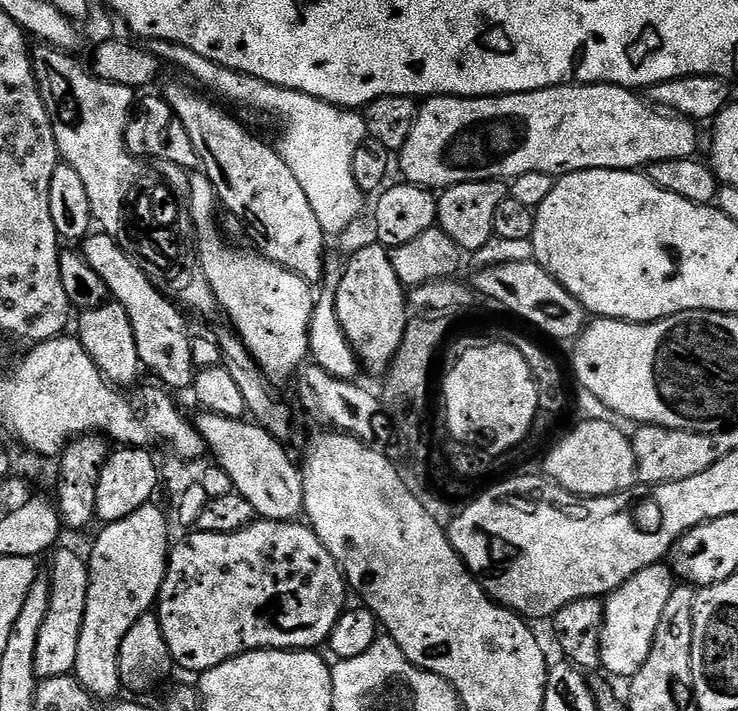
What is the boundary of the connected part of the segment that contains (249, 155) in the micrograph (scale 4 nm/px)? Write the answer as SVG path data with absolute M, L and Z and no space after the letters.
M172 84L162 92L164 101L178 114L182 126L186 126L186 134L190 134L190 142L200 159L200 168L203 175L208 177L208 181L214 186L216 195L220 198L220 203L225 209L228 208L240 220L245 220L252 227L252 232L256 235L255 247L259 249L268 259L275 264L281 264L286 270L298 274L302 279L309 282L320 282L324 279L324 240L326 234L322 230L322 222L318 222L317 215L314 214L313 207L310 206L306 193L302 191L302 185L298 178L294 178L294 173L290 171L290 166L282 162L279 152L271 143L263 144L256 136L251 136L230 113L227 107L219 108L215 104L215 99L207 100L204 96L199 96L192 88L187 88L184 84Z

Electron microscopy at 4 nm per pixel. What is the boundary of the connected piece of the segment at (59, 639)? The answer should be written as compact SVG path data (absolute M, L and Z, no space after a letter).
M63 546L51 553L52 604L48 607L46 622L38 630L38 650L34 650L34 670L40 680L49 680L75 673L78 658L78 638L82 634L82 622L86 614L88 593L88 561L83 555L71 552Z

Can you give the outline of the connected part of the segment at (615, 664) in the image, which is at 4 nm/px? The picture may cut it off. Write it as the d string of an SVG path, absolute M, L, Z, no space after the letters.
M661 562L642 570L604 600L604 625L600 639L602 668L609 677L631 678L645 666L654 646L658 622L662 619L666 602L674 587L674 573L667 563Z

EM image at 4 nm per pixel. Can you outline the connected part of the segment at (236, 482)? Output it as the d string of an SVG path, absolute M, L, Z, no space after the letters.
M205 411L199 415L194 423L202 434L207 451L212 452L218 467L230 474L233 489L254 506L257 517L299 521L304 511L304 478L297 461L295 464L288 457L285 445L251 419L235 420Z

